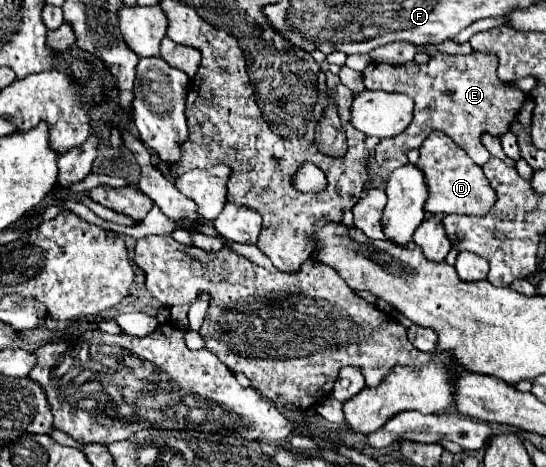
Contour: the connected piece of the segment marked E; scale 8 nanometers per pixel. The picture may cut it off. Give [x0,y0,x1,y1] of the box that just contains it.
[362,51,524,171]

